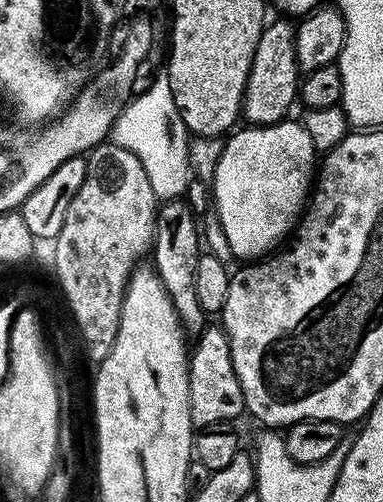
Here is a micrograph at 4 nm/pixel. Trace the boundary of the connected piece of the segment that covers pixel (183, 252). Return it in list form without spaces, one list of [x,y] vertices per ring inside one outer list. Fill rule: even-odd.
[[[186,200],[163,201],[158,212],[158,222],[154,225],[153,265],[162,276],[162,282],[170,293],[170,299],[174,301],[183,327],[193,332],[201,331],[204,326],[200,300],[196,300],[196,264],[199,253],[200,222],[194,219],[189,204]]]

